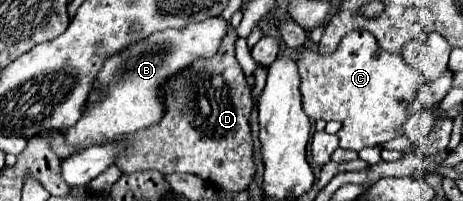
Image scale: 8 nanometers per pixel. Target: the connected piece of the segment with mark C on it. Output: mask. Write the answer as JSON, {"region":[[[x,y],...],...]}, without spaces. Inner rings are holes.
{"region":[[[367,31],[345,35],[333,55],[321,55],[307,47],[299,59],[303,109],[309,119],[341,121],[341,147],[361,151],[363,147],[383,145],[401,135],[401,125],[411,117],[411,101],[417,95],[419,73],[401,55],[387,53]]]}

